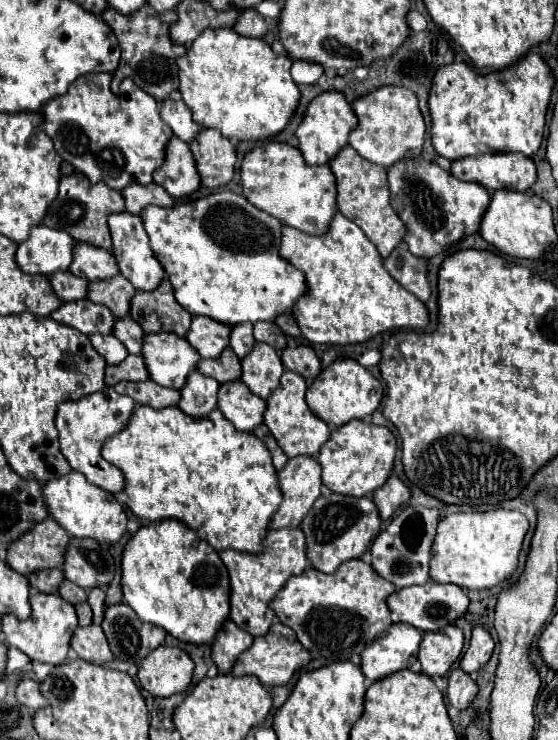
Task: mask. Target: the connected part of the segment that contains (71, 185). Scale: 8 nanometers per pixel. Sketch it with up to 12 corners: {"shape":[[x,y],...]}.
{"shape":[[63,175],[43,225],[113,251],[107,219],[125,197]]}

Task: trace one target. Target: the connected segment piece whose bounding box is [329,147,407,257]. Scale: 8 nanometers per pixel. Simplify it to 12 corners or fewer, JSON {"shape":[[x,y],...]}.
{"shape":[[345,147],[331,163],[337,207],[379,247],[405,239],[385,167]]}

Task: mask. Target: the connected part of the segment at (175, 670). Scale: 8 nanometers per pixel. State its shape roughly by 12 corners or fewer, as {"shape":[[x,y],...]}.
{"shape":[[161,645],[139,665],[139,683],[155,697],[189,689],[195,663]]}

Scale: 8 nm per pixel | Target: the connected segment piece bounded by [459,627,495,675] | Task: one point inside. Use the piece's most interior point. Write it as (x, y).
(477, 656)

